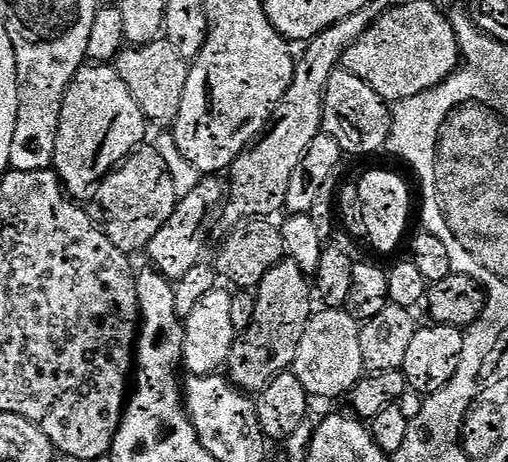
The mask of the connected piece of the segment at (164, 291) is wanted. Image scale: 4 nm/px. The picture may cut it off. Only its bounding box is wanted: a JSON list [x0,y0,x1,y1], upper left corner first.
[134,268,185,374]

